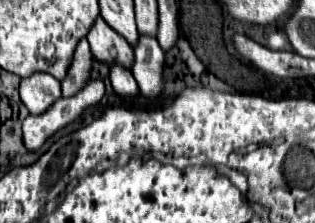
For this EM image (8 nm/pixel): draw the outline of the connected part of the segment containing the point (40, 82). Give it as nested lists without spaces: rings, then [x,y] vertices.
[[[36,73],[34,77],[22,79],[20,97],[32,115],[42,115],[52,107],[54,101],[62,97],[60,81],[50,75]]]

